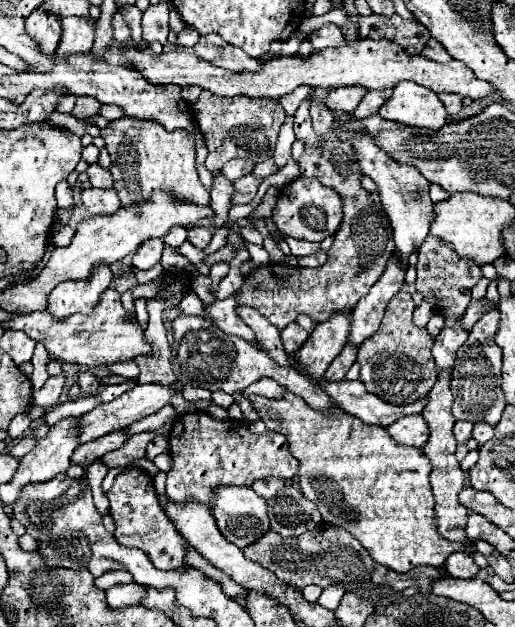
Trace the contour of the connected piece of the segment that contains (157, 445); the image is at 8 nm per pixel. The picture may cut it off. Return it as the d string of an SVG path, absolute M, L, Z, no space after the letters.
M154 437L150 443L148 443L148 447L146 447L146 457L144 459L148 459L148 461L154 461L154 457L158 457L160 453L166 453L168 451L168 439L166 437Z

